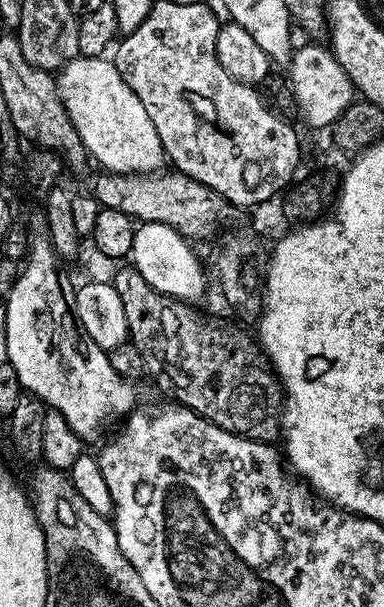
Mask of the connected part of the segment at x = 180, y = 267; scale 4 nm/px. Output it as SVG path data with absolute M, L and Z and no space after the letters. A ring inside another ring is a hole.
M141 223L134 234L130 260L154 290L176 300L197 302L204 296L204 276L200 273L200 260L192 253L191 246L168 225Z

